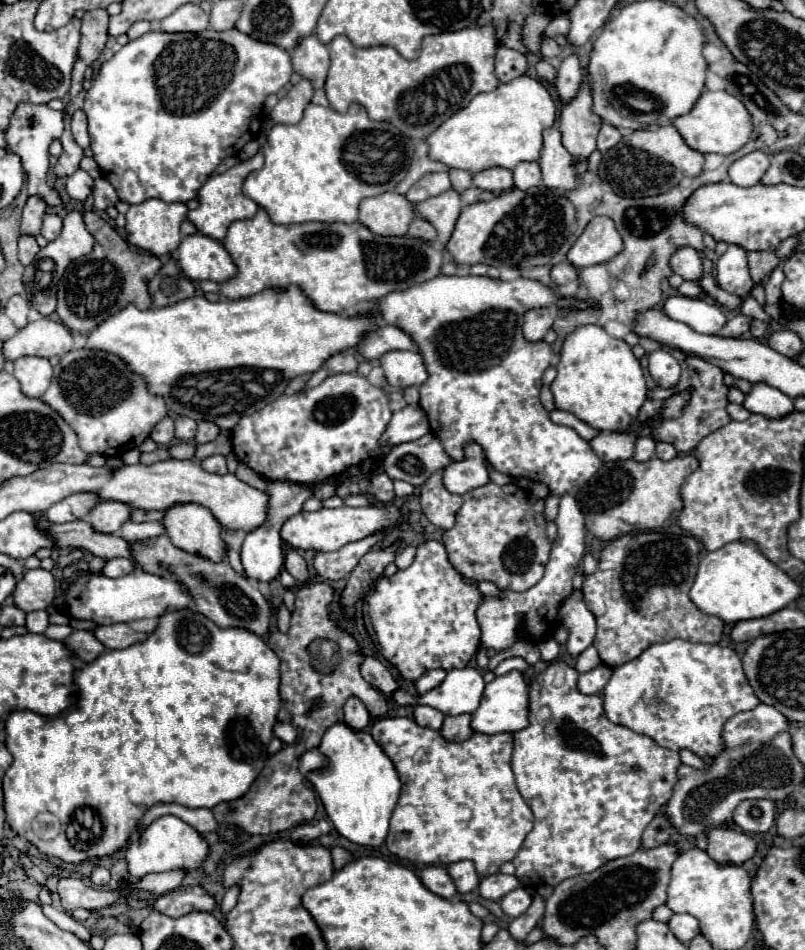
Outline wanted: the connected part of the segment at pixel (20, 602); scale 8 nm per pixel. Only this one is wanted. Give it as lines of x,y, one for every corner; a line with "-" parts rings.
28,569
16,583
12,597
14,605
20,607
24,613
46,609
56,597
56,583
52,573
44,569

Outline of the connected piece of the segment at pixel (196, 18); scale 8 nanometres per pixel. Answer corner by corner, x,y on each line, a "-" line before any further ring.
182,5
172,15
164,17
158,29
166,33
180,33
180,31
198,33
208,29
208,13
204,13
198,5

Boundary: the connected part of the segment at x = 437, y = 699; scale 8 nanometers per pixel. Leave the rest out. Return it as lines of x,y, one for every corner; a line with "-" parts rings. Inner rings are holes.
464,667
450,669
446,673
446,679
424,695
410,695
408,691
398,689
394,693
394,701
398,705
436,707
444,715
462,715
476,711
476,707
480,705
482,691
484,691
482,675
472,667

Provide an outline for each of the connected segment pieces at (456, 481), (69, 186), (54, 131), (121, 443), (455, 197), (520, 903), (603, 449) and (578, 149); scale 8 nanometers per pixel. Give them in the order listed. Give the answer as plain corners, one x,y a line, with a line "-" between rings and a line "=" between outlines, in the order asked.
468,443
464,445
464,453
464,461
454,461
444,469
444,485
448,487
448,491
458,495
464,495
470,489
476,489
490,481
482,447
478,443
=
82,169
72,173
68,177
68,181
66,181
66,191
76,201
84,201
92,193
92,187
94,187
92,177
86,171
82,171
=
18,103
16,111
12,111
12,119
8,129
4,131
6,151
12,151
20,157
24,171
28,173
28,195
40,195
50,207
60,203
60,195
54,187
48,185
48,147
54,139
58,139
64,131
62,111
54,111
48,105
34,103
=
74,349
66,353
60,359
60,363
54,367
52,383
40,399
48,403
56,413
60,413
62,419
76,431
82,451
90,455
104,455
104,457
118,457
128,449
140,447
142,441
150,435
152,427
168,415
164,399
152,395
140,375
134,375
116,355
104,351
=
452,189
416,205
416,215
420,215
422,219
428,219
428,223
436,227
436,233
442,245
446,245
446,241
450,239
460,211
462,211
460,195
=
518,887
518,889
510,891
508,895
504,895
504,897
500,899
500,907
502,907
502,911
504,911
508,917
516,919
516,917
520,917
520,915
530,907
532,897
534,897
534,895
532,895
532,889
528,889
528,887
=
636,423
636,427
628,429
628,433
600,433
590,441
590,447
594,453
604,459
604,461
622,461
630,459
634,451
634,441
636,441
636,429
642,425
=
584,81
580,93
574,101
562,107
560,111
560,133
562,133
562,145
568,149
568,153
574,159
574,165
586,161
592,151
596,149
596,135
602,127
602,119
596,117
592,111
592,97
590,89

